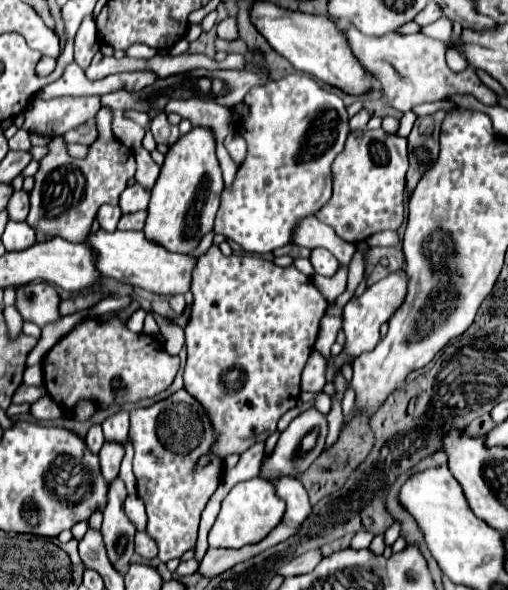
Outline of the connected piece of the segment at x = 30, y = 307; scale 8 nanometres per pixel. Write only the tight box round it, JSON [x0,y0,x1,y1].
[16,282,60,328]

